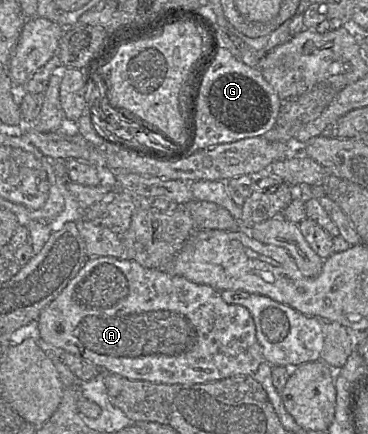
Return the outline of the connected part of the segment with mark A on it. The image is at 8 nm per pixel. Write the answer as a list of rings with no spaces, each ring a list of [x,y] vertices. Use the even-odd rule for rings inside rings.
[[[90,257],[58,297],[40,313],[38,338],[47,347],[79,356],[104,372],[131,380],[193,385],[233,376],[251,376],[264,362],[253,318],[245,307],[226,303],[220,292],[168,271],[143,267],[127,258]]]

